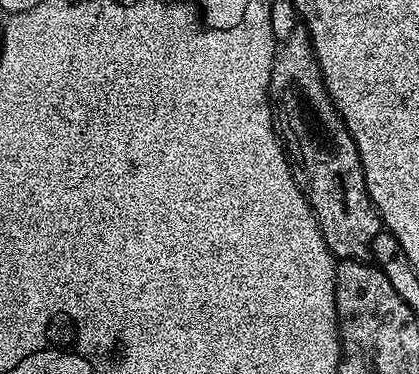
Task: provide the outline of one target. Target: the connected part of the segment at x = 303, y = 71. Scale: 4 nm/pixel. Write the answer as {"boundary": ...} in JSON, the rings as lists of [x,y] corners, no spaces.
{"boundary":[[[297,29],[289,39],[283,40],[277,46],[270,73],[268,101],[272,105],[274,126],[287,154],[288,163],[292,166],[294,181],[300,185],[301,191],[308,199],[308,204],[312,206],[312,212],[316,215],[318,225],[322,229],[322,237],[326,241],[326,245],[337,260],[367,260],[374,237],[382,230],[380,215],[366,189],[362,161],[358,157],[354,137],[350,137],[342,117],[337,113],[336,107],[328,95],[307,31]]]}

